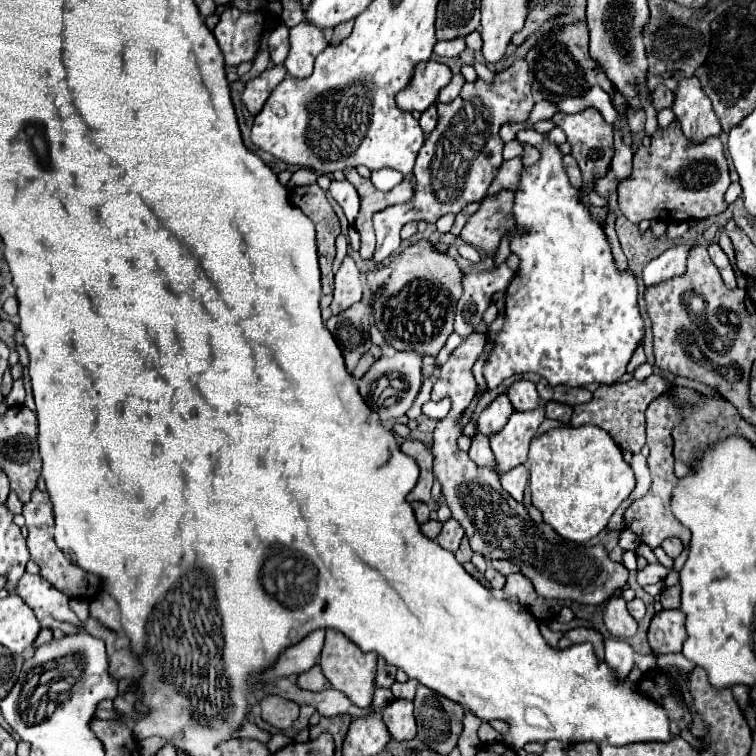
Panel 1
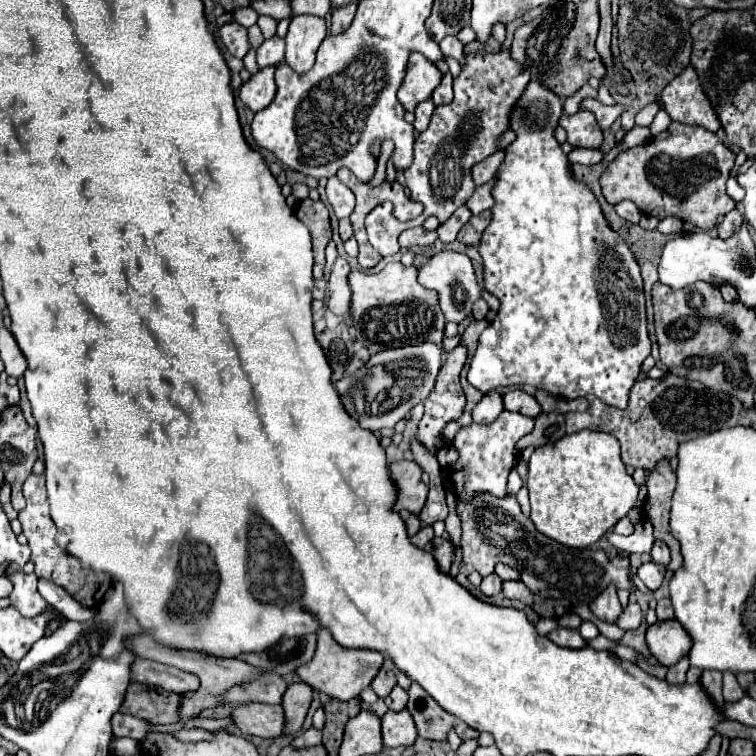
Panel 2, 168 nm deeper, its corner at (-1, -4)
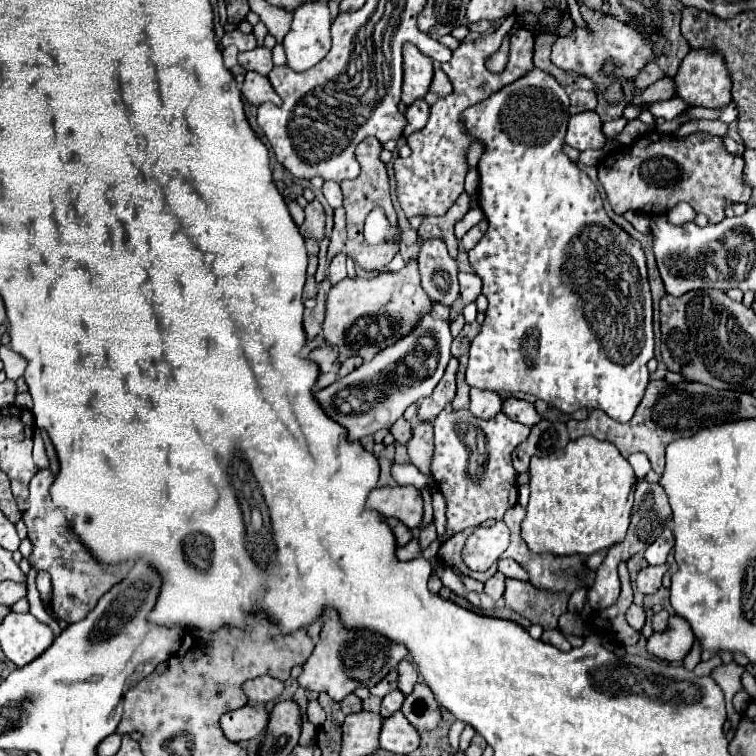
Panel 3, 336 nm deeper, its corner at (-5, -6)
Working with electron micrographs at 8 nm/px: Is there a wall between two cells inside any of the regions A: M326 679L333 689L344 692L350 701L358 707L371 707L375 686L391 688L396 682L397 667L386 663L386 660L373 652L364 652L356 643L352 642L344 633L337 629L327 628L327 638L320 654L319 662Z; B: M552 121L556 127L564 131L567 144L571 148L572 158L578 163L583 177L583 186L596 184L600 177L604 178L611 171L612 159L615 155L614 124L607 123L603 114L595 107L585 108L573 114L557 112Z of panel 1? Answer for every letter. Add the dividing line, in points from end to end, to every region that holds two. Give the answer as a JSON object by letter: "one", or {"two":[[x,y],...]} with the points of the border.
{"A":{"two":[[378,656],[374,673],[375,685]]},"B":"one"}

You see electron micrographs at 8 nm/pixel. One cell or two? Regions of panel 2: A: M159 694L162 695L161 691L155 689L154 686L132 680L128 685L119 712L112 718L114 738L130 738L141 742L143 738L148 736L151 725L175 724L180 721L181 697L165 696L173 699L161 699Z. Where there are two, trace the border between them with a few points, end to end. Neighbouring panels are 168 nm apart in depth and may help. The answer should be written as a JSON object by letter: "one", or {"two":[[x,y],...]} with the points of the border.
{"A":{"two":[[119,712],[132,714],[151,724]]}}

